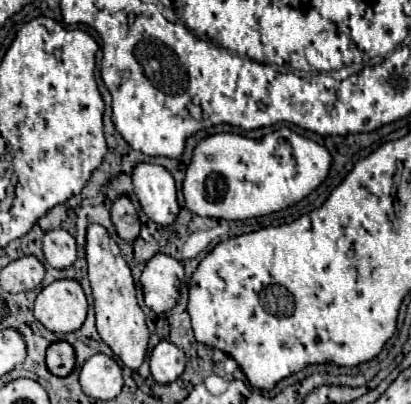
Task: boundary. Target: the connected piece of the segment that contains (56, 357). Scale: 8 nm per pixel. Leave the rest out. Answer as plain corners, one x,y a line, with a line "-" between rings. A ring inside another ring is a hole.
66,341
52,343
46,353
46,367
56,377
66,377
74,369
74,349

